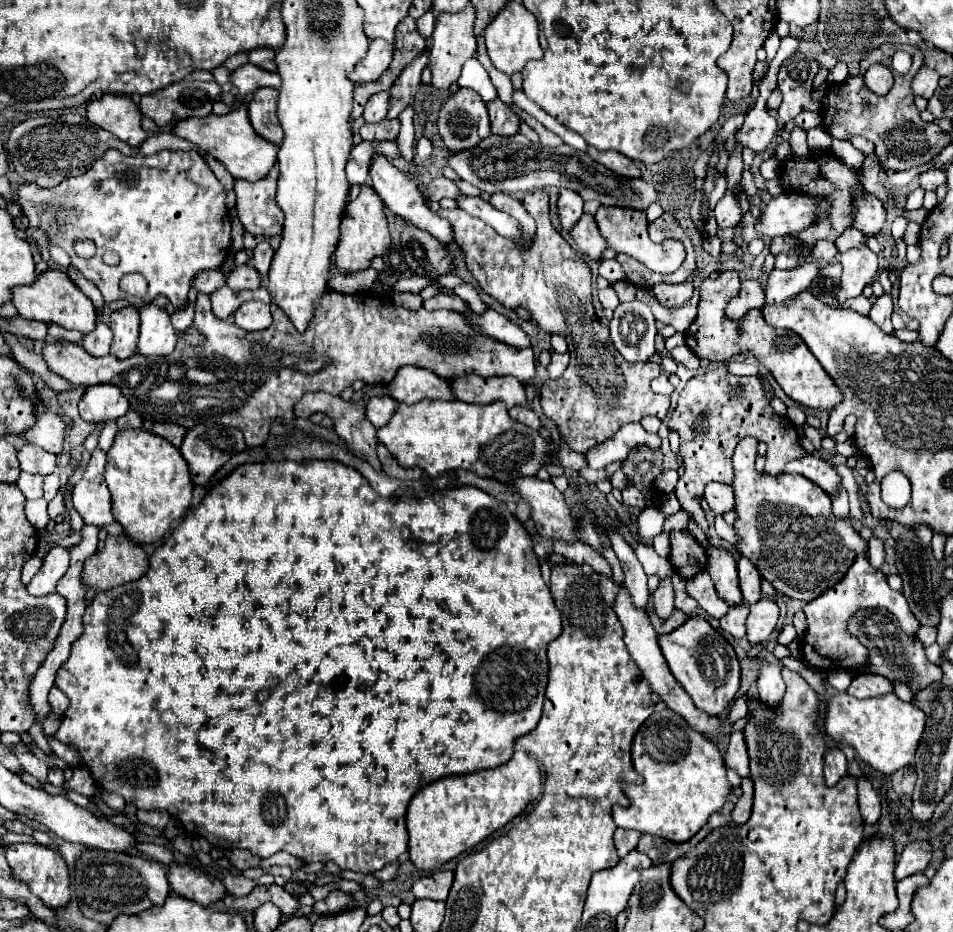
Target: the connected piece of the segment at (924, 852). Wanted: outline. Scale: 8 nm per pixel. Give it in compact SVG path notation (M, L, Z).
M915 840L905 846L895 868L895 880L923 872L931 860L931 844L927 840Z

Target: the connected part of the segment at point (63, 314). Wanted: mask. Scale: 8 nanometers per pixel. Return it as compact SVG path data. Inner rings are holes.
M47 268L43 274L37 276L35 284L13 288L11 304L17 308L19 316L27 320L41 320L47 324L55 322L67 330L77 330L83 334L95 330L97 316L91 300L83 292L79 292L79 288L71 282L71 278L59 268Z

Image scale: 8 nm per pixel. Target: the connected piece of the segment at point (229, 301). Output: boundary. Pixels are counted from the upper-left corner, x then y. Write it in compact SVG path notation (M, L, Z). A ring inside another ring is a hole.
M221 286L221 288L217 288L217 290L211 294L211 306L213 306L215 316L221 318L221 320L225 320L225 318L229 318L231 312L235 312L243 302L247 302L247 300L263 300L265 304L269 304L269 302L271 302L269 298L271 298L271 296L269 296L269 292L267 292L265 286L257 288L255 292L239 292L239 294L231 292L229 286Z

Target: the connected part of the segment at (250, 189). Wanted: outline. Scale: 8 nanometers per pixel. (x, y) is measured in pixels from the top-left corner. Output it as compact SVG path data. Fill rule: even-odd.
M273 168L265 178L257 182L235 180L237 214L247 232L253 236L277 236L283 228L283 212L275 204L277 170Z

